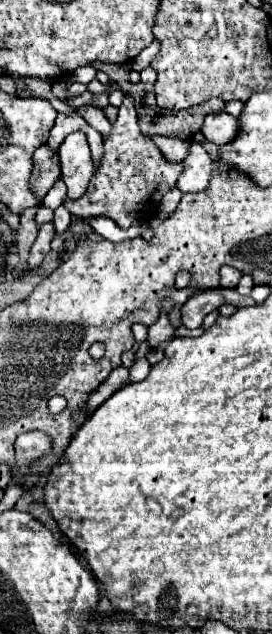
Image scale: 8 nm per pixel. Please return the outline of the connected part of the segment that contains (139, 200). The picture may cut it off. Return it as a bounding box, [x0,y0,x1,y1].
[64,96,184,228]

